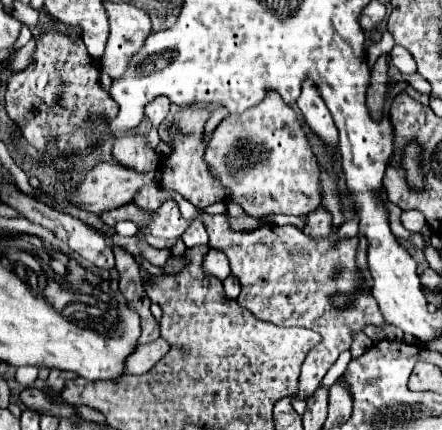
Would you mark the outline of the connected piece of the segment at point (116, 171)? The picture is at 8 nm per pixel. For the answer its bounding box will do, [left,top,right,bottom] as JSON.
[69,162,161,214]

